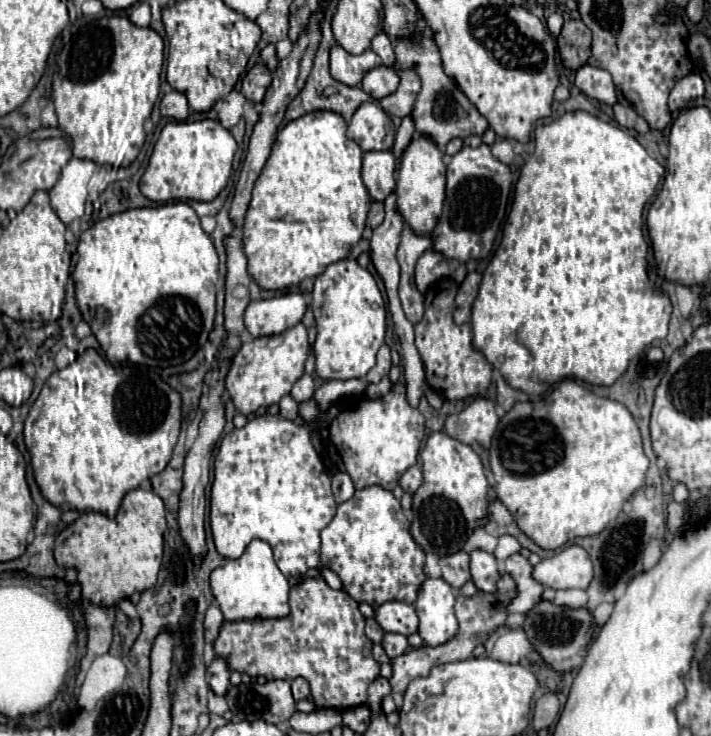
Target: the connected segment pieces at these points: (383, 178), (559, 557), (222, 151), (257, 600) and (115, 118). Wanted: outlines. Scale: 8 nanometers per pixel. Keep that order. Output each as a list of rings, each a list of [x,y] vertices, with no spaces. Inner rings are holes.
[[[391,151],[363,153],[363,183],[375,201],[383,201],[395,189],[395,157]]]
[[[571,545],[549,559],[541,559],[533,567],[533,579],[551,589],[587,589],[591,575],[591,559],[579,545]]]
[[[171,121],[163,127],[149,165],[141,177],[141,193],[155,203],[167,203],[167,201],[187,201],[187,199],[195,199],[195,201],[213,201],[223,187],[229,181],[231,175],[231,165],[233,165],[233,155],[237,151],[237,143],[233,139],[233,135],[219,123],[219,121]]]
[[[253,539],[239,559],[231,559],[225,565],[213,569],[211,591],[227,621],[257,617],[279,619],[289,615],[289,581],[275,565],[271,547],[261,539]]]
[[[101,17],[81,27],[71,43],[61,51],[57,73],[53,77],[53,103],[63,129],[73,143],[73,155],[91,159],[97,165],[113,163],[129,167],[145,143],[143,123],[149,119],[159,95],[159,75],[163,67],[163,39],[153,29],[133,25],[127,17]]]

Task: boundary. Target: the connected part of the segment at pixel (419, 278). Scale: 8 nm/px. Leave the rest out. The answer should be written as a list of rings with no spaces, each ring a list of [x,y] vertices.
[[[427,249],[419,257],[419,261],[417,261],[417,267],[415,267],[415,283],[417,283],[419,291],[425,293],[425,289],[431,283],[439,281],[447,273],[449,273],[449,261],[441,253],[437,253],[433,249]]]

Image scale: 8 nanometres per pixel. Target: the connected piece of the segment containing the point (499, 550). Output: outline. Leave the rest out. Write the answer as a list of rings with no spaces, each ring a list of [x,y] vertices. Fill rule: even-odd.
[[[501,535],[501,537],[497,539],[497,547],[495,547],[493,555],[497,557],[497,561],[505,561],[509,555],[517,553],[519,549],[521,549],[521,545],[519,545],[519,541],[517,541],[515,537],[511,537],[511,535]]]

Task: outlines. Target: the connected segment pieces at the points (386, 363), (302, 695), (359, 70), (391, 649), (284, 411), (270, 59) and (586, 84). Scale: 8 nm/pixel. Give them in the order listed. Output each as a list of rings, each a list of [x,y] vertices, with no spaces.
[[[381,345],[379,351],[377,351],[377,363],[375,363],[375,367],[365,375],[365,381],[369,381],[369,383],[379,383],[383,377],[389,375],[389,369],[391,369],[391,353],[389,353],[389,347],[387,347],[387,345]]]
[[[297,677],[291,681],[291,689],[293,689],[293,697],[295,701],[301,701],[301,699],[307,699],[311,695],[309,691],[309,683],[303,679],[303,677]]]
[[[339,45],[331,47],[331,75],[339,83],[347,83],[351,87],[359,85],[363,75],[371,71],[371,67],[377,67],[377,63],[379,57],[371,49],[363,51],[361,55],[351,55]]]
[[[385,633],[381,645],[383,645],[383,649],[385,649],[385,653],[389,657],[399,657],[409,649],[407,637],[405,635],[397,635],[397,633]]]
[[[285,395],[281,401],[279,401],[279,407],[281,407],[281,415],[285,417],[285,419],[295,419],[297,415],[299,415],[299,405],[293,401],[293,397],[291,395]]]
[[[267,45],[267,47],[261,51],[261,59],[263,59],[263,63],[267,65],[267,69],[273,71],[273,69],[277,67],[277,63],[279,63],[279,59],[277,59],[277,55],[275,55],[275,45]]]
[[[583,65],[575,73],[575,85],[587,97],[591,97],[591,99],[603,101],[607,105],[615,105],[617,103],[611,75],[607,75],[605,69],[597,69],[597,67],[591,67],[591,65]]]

